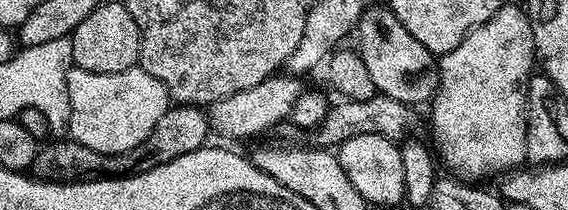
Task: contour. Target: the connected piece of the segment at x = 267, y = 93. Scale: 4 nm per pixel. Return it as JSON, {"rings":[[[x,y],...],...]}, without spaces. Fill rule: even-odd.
{"rings":[[[276,73],[261,81],[261,85],[253,85],[253,89],[241,89],[241,93],[221,97],[221,101],[210,104],[210,130],[214,134],[216,131],[217,134],[224,135],[227,139],[251,139],[254,135],[263,134],[290,116],[291,110],[303,96],[305,90],[303,82],[302,78],[290,73]]]}

